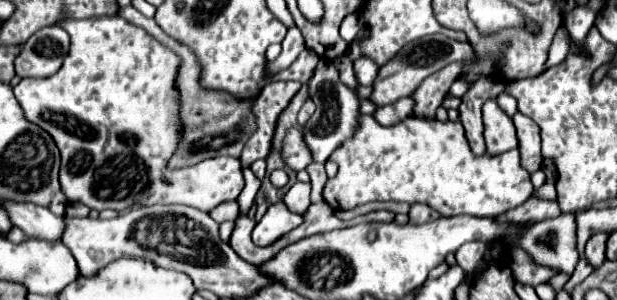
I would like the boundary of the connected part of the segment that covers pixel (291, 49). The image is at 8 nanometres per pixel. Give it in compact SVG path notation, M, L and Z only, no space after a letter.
M297 26L288 29L281 46L279 58L269 62L269 72L281 72L289 68L289 64L293 64L293 60L297 60L299 54L306 48L304 38Z

